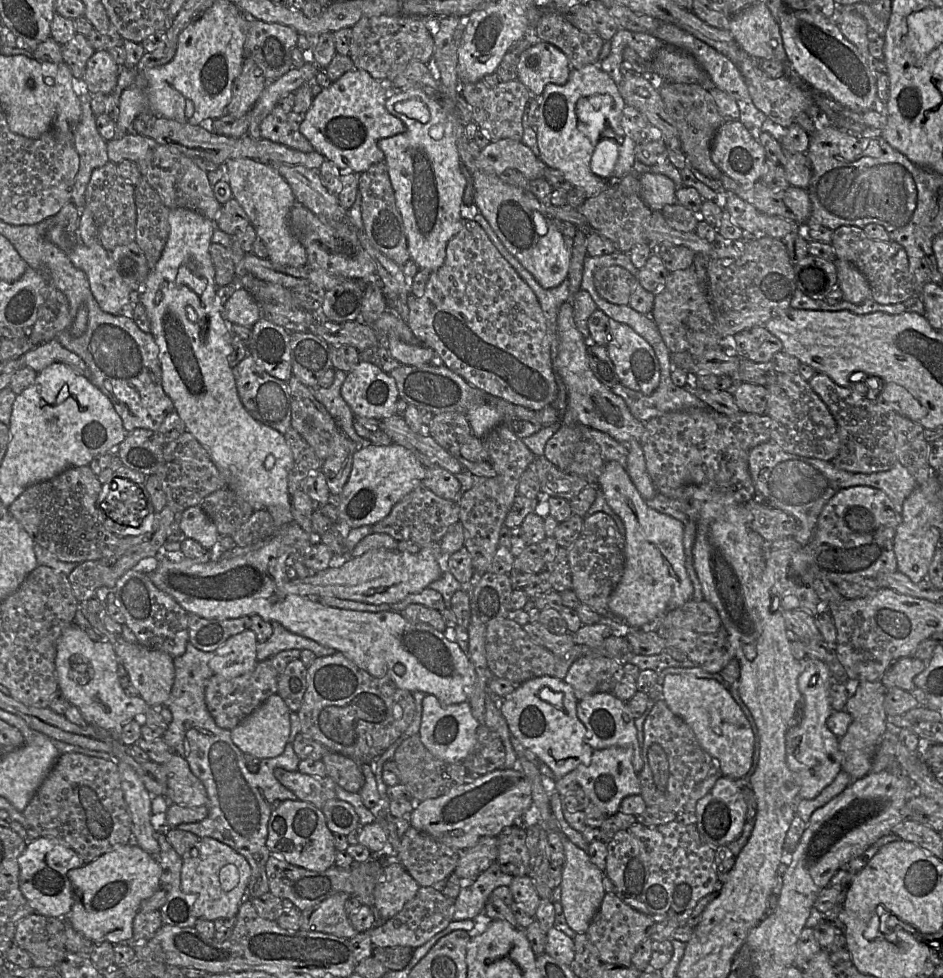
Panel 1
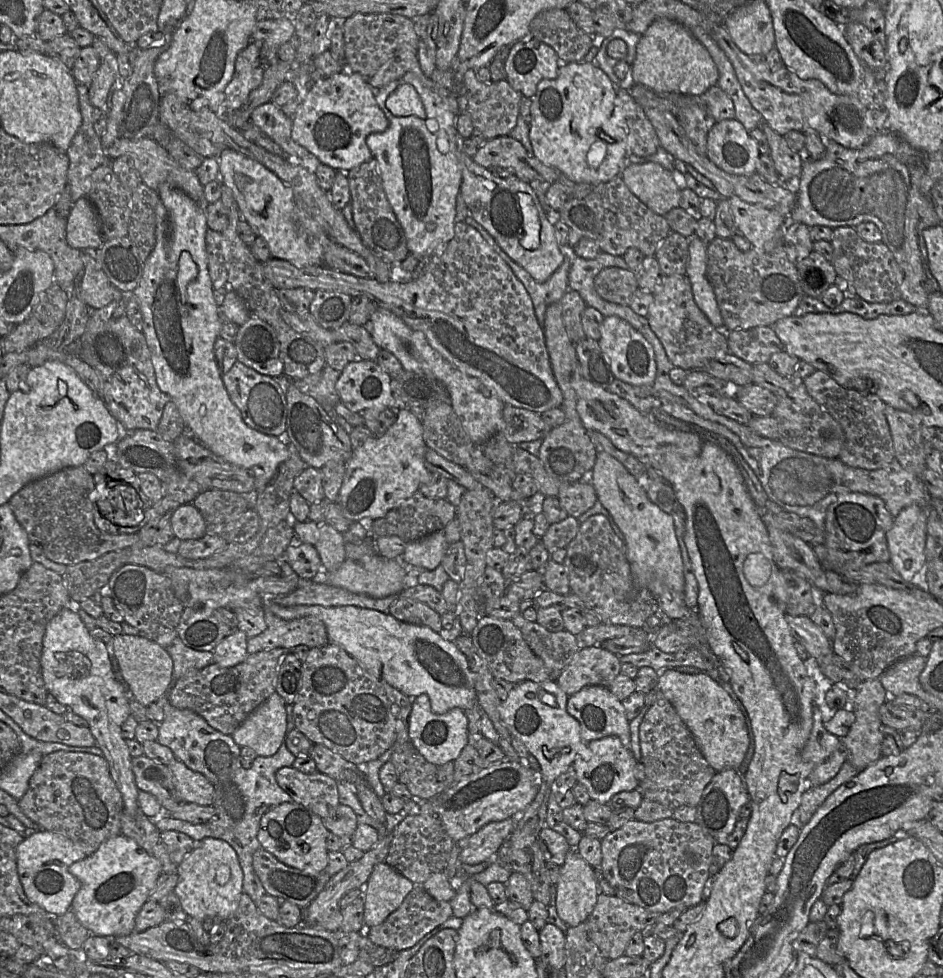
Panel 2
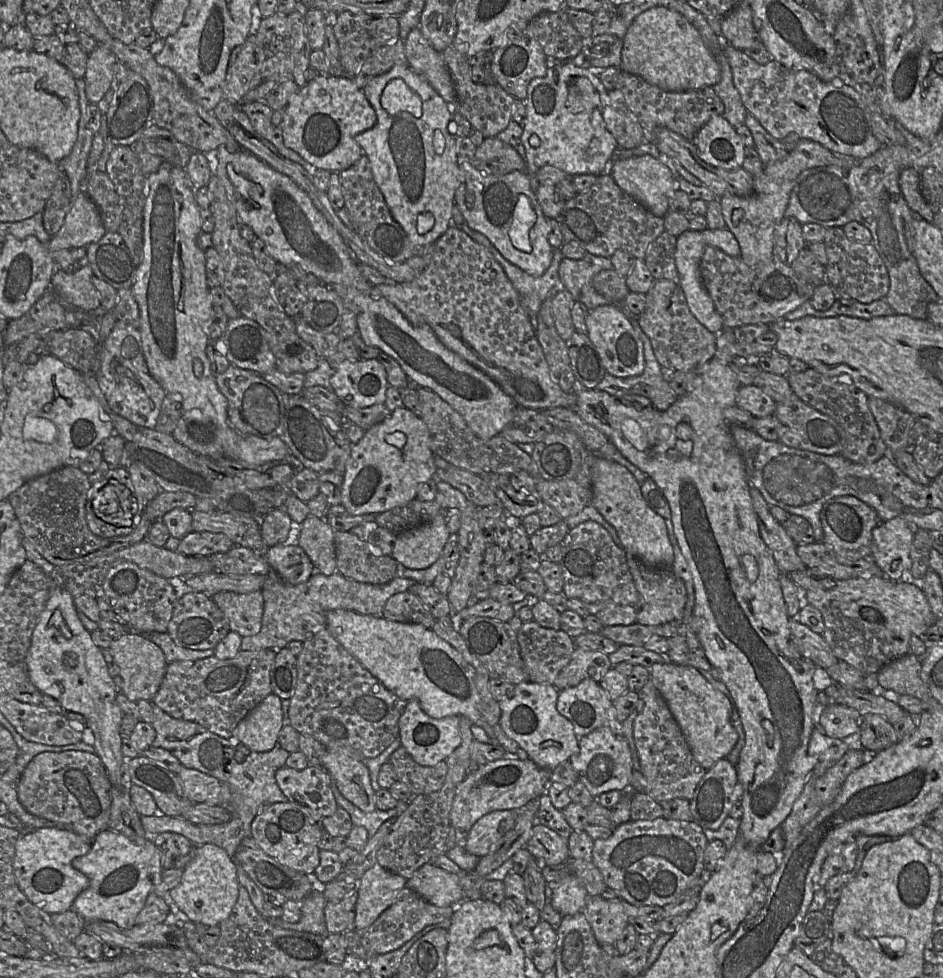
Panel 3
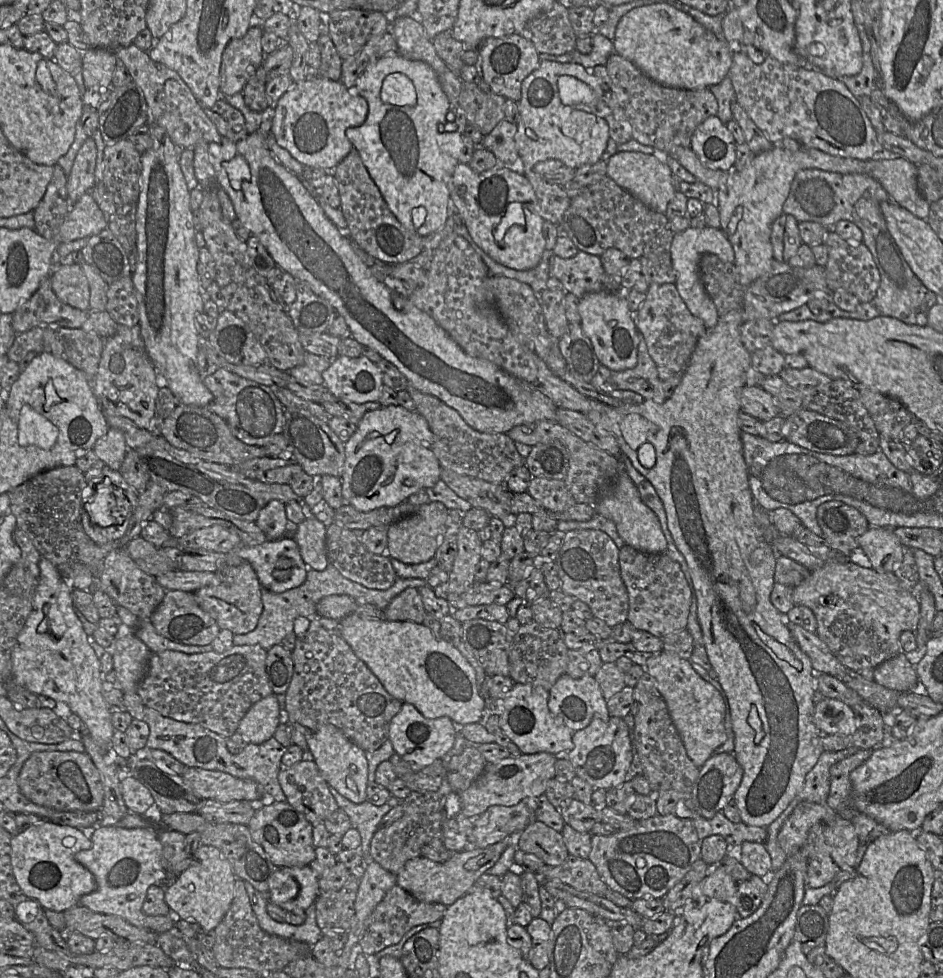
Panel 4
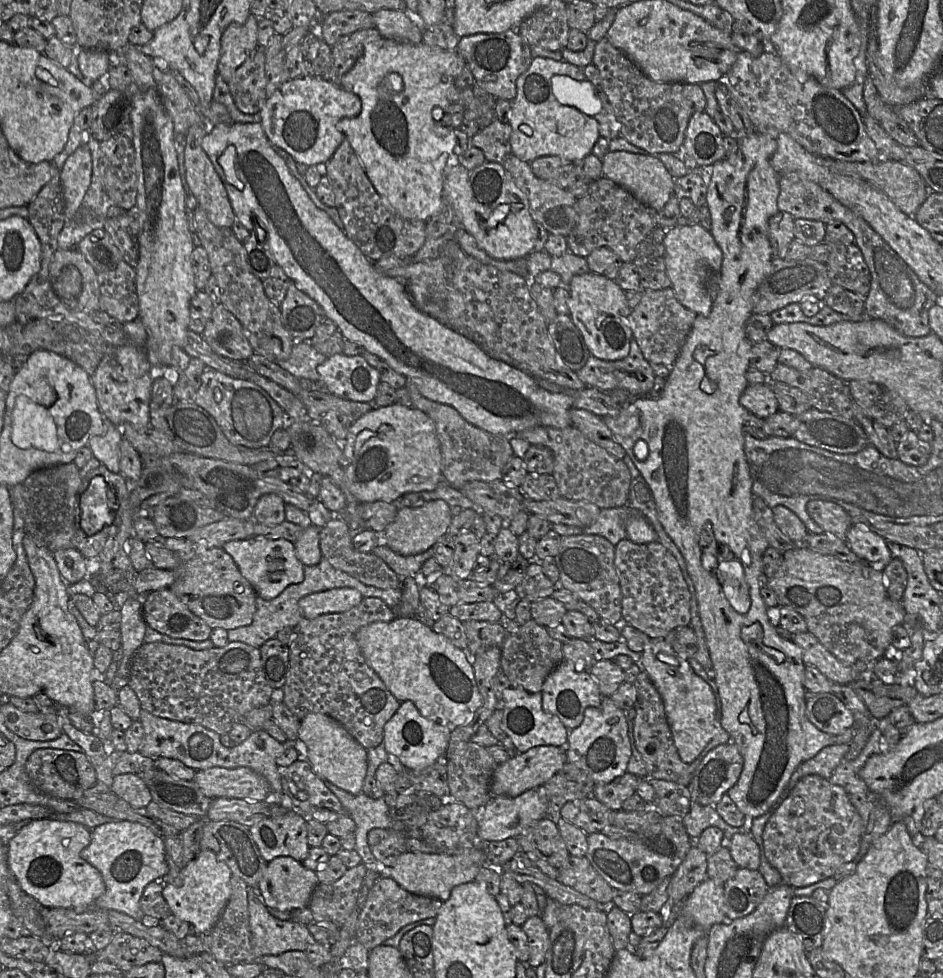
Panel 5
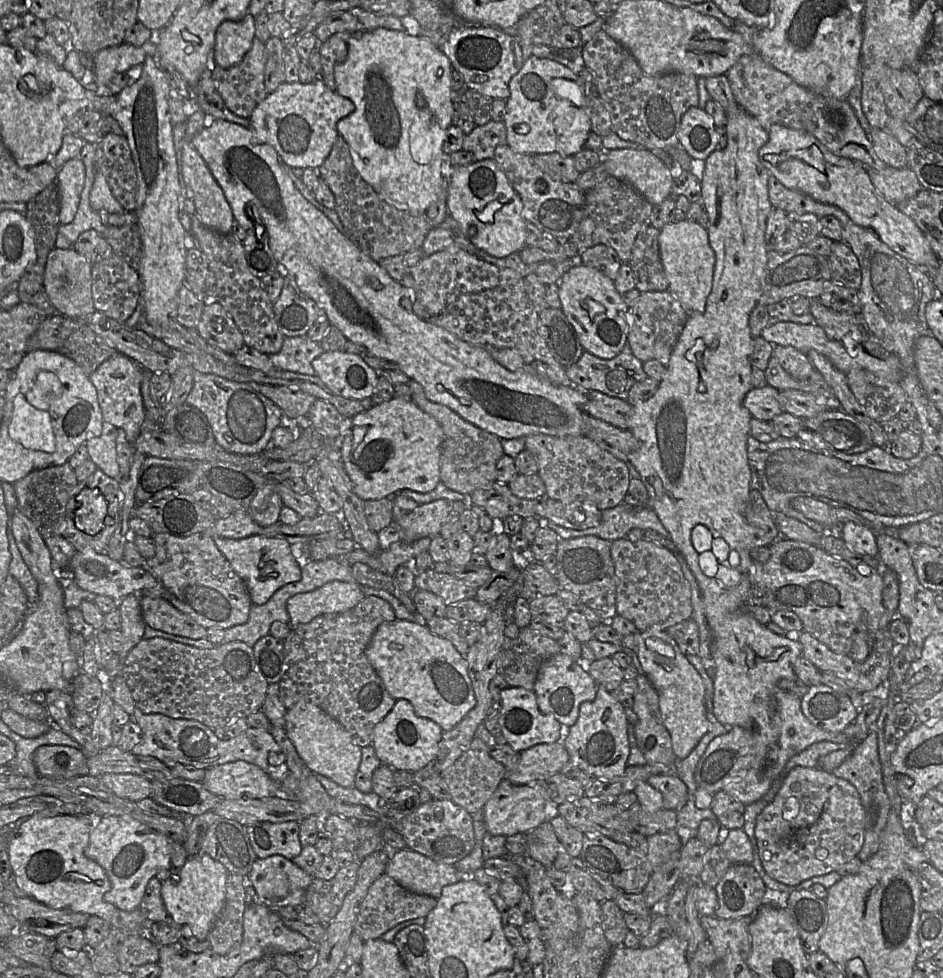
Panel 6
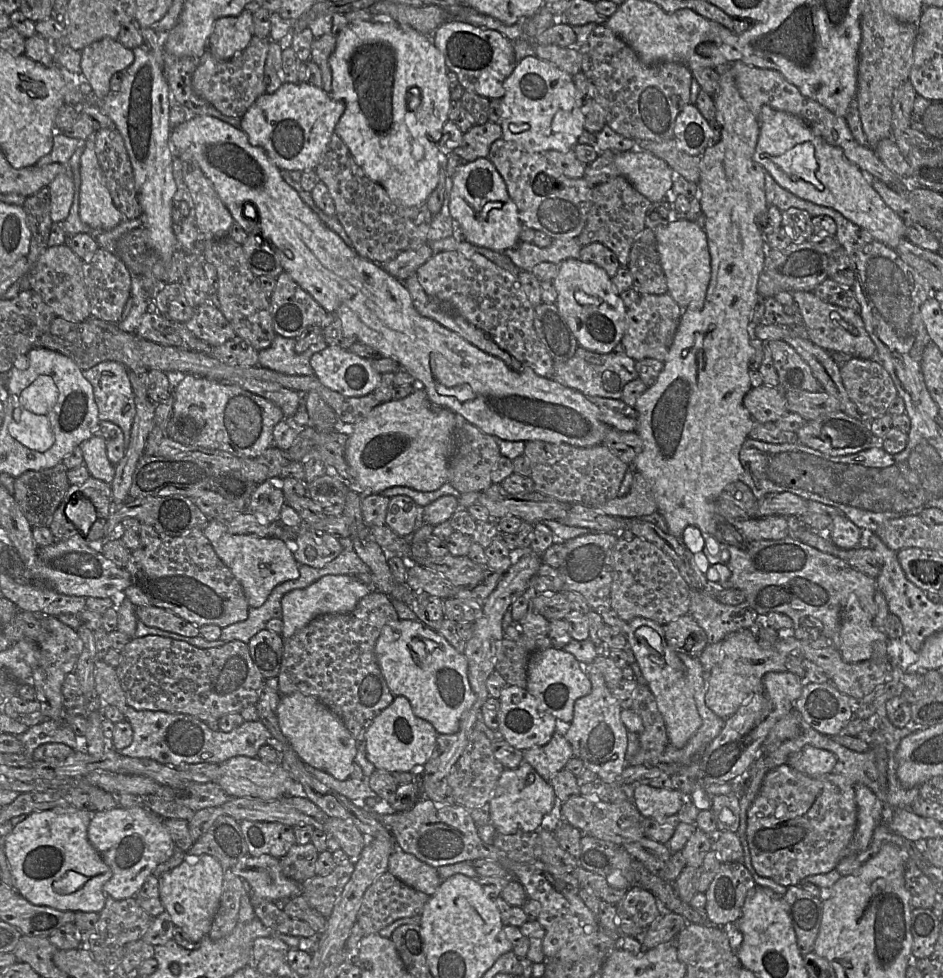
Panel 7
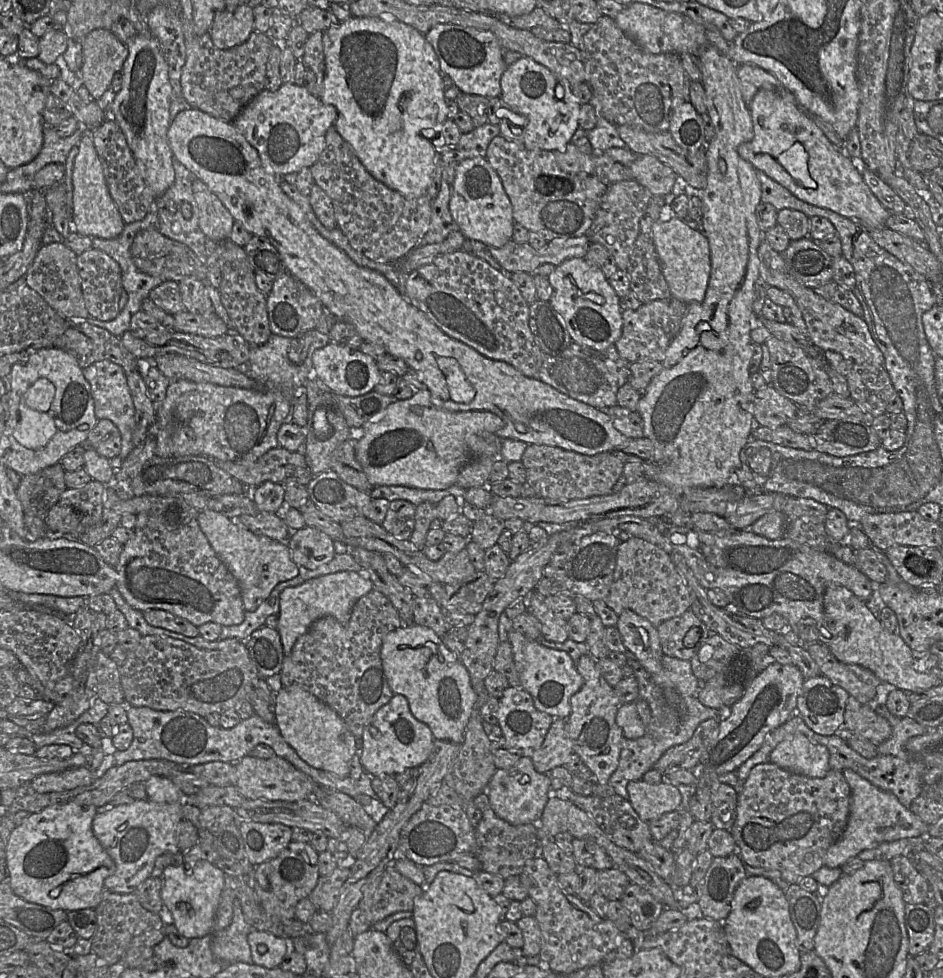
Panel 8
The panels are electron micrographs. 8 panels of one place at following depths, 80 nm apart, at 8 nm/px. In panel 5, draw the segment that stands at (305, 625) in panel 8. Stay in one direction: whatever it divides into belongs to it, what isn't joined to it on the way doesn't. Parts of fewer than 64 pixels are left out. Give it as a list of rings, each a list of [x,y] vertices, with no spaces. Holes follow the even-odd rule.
[[[341,587],[312,593],[299,600],[304,618],[314,619],[327,613],[345,612],[361,603],[363,595],[354,588]]]

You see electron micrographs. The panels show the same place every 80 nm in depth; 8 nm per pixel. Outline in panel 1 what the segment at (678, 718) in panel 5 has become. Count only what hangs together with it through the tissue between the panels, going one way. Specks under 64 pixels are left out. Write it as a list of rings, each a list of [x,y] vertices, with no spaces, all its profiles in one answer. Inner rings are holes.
[[[668,674],[663,681],[662,699],[691,728],[724,776],[733,780],[746,776],[752,765],[755,738],[751,724],[729,690],[714,679]]]

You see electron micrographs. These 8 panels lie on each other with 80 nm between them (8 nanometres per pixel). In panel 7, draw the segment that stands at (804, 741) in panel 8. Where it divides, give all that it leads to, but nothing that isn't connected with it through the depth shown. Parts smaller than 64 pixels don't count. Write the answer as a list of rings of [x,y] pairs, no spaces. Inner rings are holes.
[[[805,746],[791,754],[786,764],[806,775],[818,777],[832,773],[836,761],[836,756],[828,750]]]

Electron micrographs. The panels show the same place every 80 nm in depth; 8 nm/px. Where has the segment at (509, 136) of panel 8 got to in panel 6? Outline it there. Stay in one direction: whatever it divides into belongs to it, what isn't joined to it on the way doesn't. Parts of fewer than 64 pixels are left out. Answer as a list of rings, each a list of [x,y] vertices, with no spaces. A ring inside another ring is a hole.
[[[531,56],[511,78],[509,90],[504,124],[507,145],[512,151],[527,155],[558,153],[562,157],[574,157],[585,148],[591,133],[591,119],[587,112],[588,98],[576,71],[554,59]],[[516,124],[527,124],[529,133],[515,133]]]

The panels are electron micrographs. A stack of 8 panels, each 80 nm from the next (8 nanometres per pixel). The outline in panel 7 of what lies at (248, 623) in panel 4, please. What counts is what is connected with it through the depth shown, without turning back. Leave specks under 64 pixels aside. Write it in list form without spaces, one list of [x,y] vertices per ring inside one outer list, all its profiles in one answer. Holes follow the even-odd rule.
[[[142,524],[139,537],[141,547],[131,552],[130,560],[125,567],[130,574],[130,585],[123,592],[136,607],[154,606],[166,609],[198,628],[205,625],[225,628],[247,619],[250,607],[243,588],[217,556],[203,530],[193,528],[183,535],[169,536],[158,532],[151,525]]]

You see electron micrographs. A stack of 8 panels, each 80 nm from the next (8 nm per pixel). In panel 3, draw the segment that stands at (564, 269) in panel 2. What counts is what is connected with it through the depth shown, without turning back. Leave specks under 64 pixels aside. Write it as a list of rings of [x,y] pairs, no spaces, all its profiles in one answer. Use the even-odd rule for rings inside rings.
[[[466,221],[457,228],[465,232],[475,242],[487,248],[493,255],[518,291],[522,305],[532,319],[535,320],[544,300],[552,293],[555,293],[557,289],[562,288],[560,287],[558,269],[564,256],[560,249],[554,249],[551,265],[543,275],[536,277],[510,263],[493,246],[486,236],[470,228]]]

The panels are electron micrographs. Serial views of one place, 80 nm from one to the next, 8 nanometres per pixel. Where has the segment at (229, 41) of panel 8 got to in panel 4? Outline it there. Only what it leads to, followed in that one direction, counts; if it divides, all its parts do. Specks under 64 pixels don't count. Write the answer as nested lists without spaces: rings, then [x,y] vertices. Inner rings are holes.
[[[250,26],[246,35],[231,40],[222,54],[220,67],[221,95],[241,93],[248,79],[262,66],[265,54],[261,46],[262,27]]]

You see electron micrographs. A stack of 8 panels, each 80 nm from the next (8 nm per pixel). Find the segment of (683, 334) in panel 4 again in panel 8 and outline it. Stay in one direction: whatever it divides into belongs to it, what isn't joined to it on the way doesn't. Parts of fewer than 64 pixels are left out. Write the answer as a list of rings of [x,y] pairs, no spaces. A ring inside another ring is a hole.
[[[656,300],[642,303],[635,310],[623,310],[623,329],[620,338],[614,346],[620,356],[630,363],[642,360],[655,360],[662,362],[666,351],[671,344],[671,315],[672,310],[668,300]]]

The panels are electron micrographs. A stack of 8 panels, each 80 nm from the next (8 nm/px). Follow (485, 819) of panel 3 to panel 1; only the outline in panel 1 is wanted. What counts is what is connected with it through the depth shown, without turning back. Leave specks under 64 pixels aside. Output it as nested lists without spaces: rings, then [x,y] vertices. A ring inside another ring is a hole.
[[[482,837],[474,846],[461,850],[459,862],[454,870],[460,880],[460,887],[470,885],[482,872],[496,862],[498,837]]]

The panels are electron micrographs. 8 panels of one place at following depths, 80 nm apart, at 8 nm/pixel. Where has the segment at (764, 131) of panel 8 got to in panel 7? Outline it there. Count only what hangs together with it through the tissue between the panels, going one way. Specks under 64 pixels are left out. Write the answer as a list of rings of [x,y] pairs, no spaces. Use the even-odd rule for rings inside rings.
[[[767,105],[761,108],[758,121],[760,134],[753,158],[781,187],[801,199],[840,212],[845,218],[866,229],[874,238],[892,249],[895,249],[905,238],[904,220],[885,204],[872,187],[871,177],[865,175],[852,163],[842,149],[825,142],[802,119]]]

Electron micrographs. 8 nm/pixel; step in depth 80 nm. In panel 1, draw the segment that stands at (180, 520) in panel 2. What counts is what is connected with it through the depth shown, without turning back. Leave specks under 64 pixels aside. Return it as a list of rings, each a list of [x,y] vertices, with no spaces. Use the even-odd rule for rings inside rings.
[[[199,505],[191,506],[178,514],[178,522],[186,538],[196,540],[206,549],[217,548],[220,534]]]

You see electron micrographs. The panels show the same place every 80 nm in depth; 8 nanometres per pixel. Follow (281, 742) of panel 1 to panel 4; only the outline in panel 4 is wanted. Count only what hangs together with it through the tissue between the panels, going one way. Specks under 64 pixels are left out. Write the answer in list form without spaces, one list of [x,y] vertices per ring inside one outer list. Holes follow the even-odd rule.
[[[274,693],[256,702],[240,720],[237,731],[246,743],[262,744],[280,724],[280,707]]]

